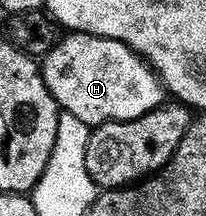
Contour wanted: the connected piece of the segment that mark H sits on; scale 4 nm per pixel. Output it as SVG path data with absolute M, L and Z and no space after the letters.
M73 31L65 36L65 39L64 36L57 38L40 63L40 72L46 81L46 89L50 89L61 112L78 117L78 121L82 121L91 129L97 127L99 123L108 123L112 119L126 121L134 117L142 117L142 113L159 107L165 102L164 84L160 82L156 72L148 66L146 60L135 55L126 45L122 45L122 41L114 41L81 31Z

